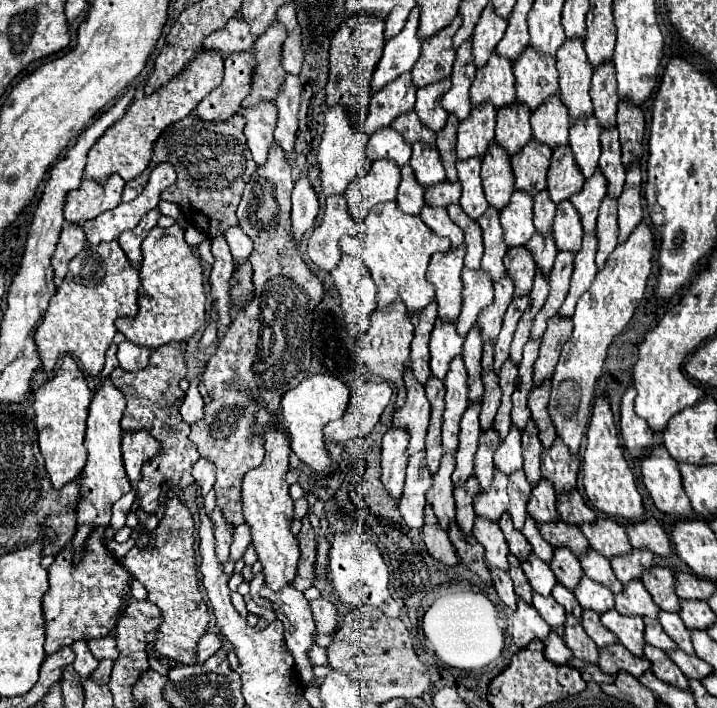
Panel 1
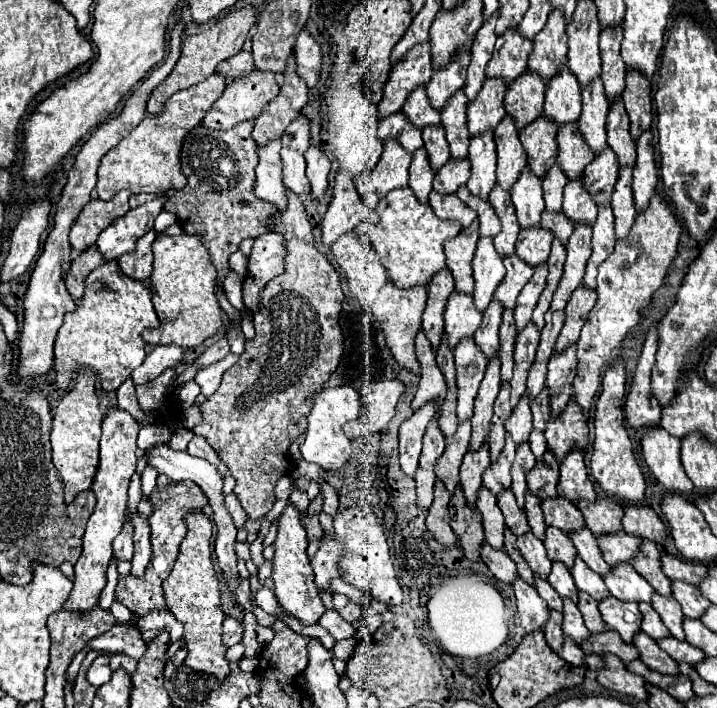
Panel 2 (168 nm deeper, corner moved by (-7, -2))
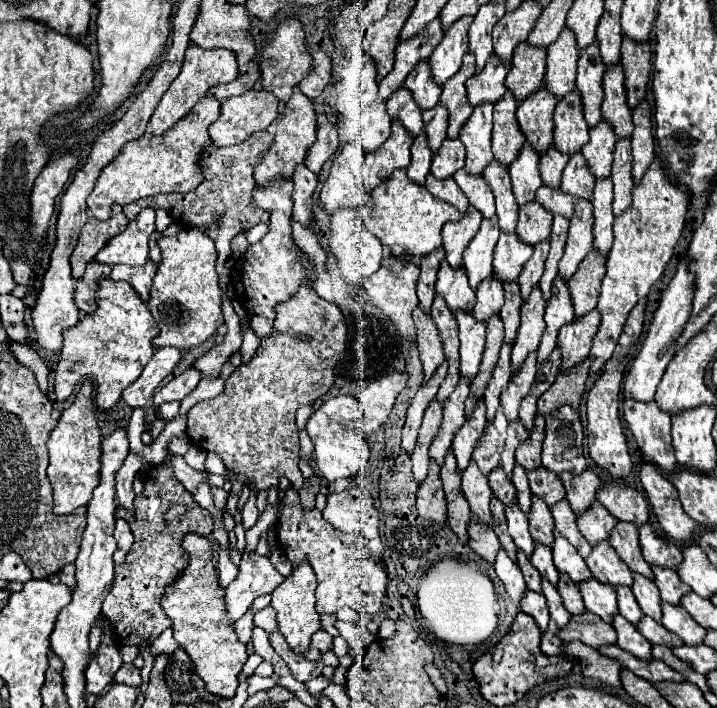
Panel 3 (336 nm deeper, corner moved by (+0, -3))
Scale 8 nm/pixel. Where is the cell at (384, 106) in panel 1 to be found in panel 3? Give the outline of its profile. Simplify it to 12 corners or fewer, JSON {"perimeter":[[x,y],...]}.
{"perimeter":[[431,20],[419,34],[403,40],[393,70],[379,82],[387,100],[401,88],[415,64],[443,40],[441,20]]}

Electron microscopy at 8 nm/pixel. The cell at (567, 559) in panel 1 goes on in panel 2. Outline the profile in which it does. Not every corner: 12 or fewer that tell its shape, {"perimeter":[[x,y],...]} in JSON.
{"perimeter":[[548,527],[548,559],[572,569],[578,553],[566,533]]}

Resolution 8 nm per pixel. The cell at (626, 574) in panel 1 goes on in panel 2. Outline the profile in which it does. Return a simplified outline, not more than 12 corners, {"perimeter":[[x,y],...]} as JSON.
{"perimeter":[[624,531],[598,537],[612,567],[638,555],[640,539]]}

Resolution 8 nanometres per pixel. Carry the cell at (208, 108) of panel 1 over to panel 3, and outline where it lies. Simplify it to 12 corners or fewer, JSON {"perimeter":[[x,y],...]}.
{"perimeter":[[249,90],[221,104],[209,126],[215,146],[233,146],[267,130],[279,100]]}

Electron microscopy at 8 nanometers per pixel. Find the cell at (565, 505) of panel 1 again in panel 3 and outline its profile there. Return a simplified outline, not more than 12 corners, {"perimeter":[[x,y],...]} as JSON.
{"perimeter":[[561,406],[545,418],[543,466],[581,474],[579,410]]}

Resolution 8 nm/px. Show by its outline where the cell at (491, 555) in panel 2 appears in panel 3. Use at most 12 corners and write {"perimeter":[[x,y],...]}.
{"perimeter":[[469,520],[469,546],[487,562],[501,550],[491,524]]}

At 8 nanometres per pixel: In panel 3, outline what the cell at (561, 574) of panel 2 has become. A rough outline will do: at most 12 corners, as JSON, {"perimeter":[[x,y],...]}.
{"perimeter":[[535,542],[529,560],[551,584],[559,574],[549,548]]}

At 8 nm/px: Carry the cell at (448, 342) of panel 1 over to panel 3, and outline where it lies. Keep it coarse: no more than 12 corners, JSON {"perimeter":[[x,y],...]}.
{"perimeter":[[465,268],[437,272],[437,292],[449,308],[473,310],[475,290]]}

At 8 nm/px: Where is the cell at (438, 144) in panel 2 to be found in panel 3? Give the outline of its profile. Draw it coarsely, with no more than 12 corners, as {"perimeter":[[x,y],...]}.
{"perimeter":[[443,104],[423,112],[433,152],[447,138],[449,112]]}

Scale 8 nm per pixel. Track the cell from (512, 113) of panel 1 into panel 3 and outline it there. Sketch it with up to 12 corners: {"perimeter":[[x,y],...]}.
{"perimeter":[[519,44],[505,86],[523,102],[543,86],[545,48]]}

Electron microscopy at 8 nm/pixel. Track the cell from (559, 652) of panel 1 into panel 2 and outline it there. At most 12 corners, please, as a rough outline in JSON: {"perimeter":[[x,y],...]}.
{"perimeter":[[550,611],[544,635],[552,651],[564,643],[562,613]]}

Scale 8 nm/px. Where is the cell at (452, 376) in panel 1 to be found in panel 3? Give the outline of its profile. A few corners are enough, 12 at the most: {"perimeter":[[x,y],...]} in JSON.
{"perimeter":[[455,312],[461,376],[473,378],[485,348],[485,322]]}

